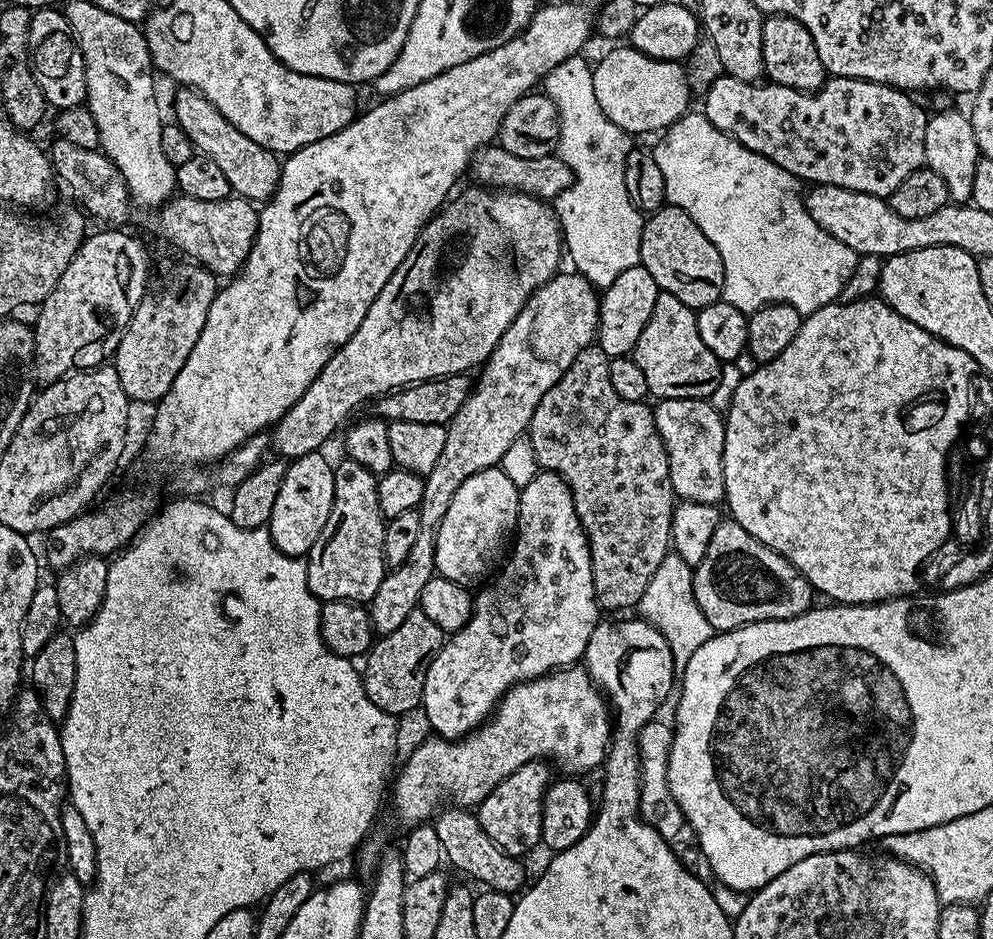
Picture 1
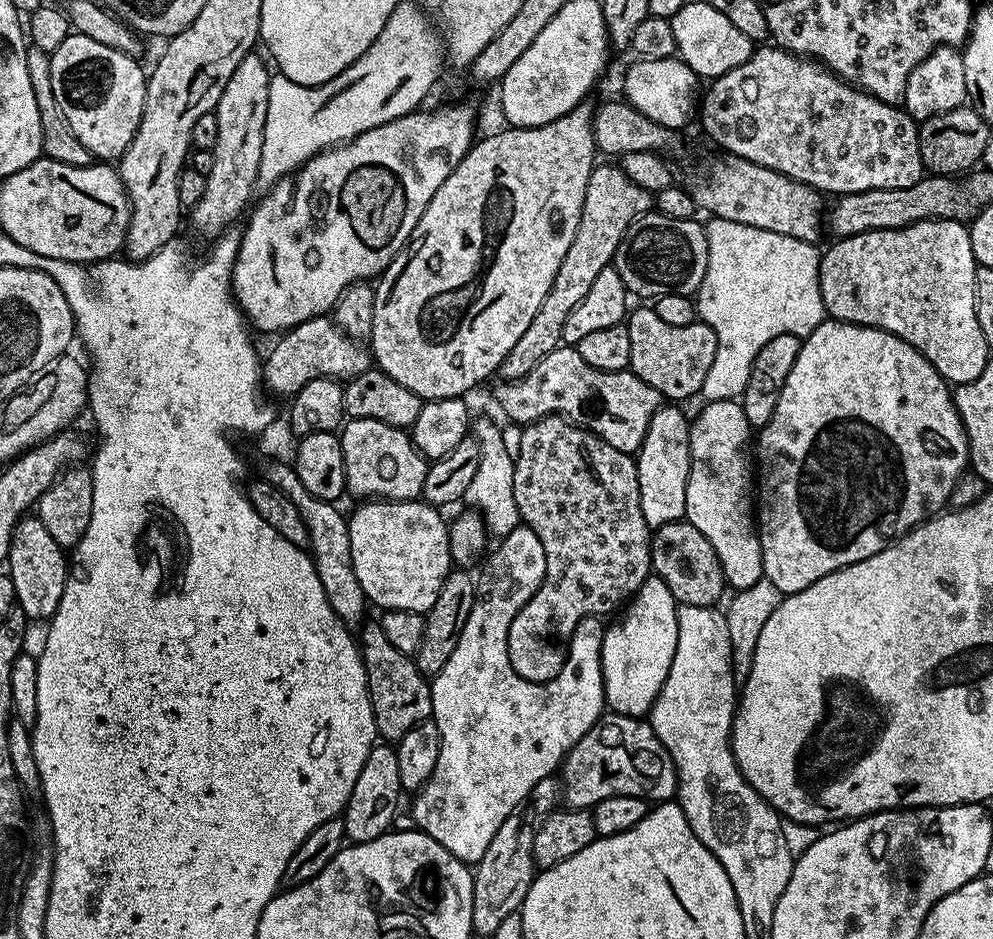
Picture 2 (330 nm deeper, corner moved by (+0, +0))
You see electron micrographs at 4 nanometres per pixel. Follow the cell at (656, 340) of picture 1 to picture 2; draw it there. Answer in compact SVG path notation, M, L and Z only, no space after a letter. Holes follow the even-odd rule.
M633 307L626 317L630 330L630 371L642 378L668 402L684 402L687 396L696 396L706 374L718 354L718 338L709 324L697 322L690 326L669 326L658 318L655 307Z

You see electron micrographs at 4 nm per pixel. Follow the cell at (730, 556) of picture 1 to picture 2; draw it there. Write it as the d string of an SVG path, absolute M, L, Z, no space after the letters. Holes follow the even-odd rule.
M677 522L655 529L652 538L652 572L661 576L670 586L670 594L674 594L677 605L713 607L723 592L726 592L722 566L718 562L718 554L714 554L714 546L706 542L706 538L693 524Z

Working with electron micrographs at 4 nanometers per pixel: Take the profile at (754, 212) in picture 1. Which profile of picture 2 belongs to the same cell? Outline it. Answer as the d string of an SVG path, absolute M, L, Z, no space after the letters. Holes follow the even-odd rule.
M712 218L703 225L704 237L708 239L708 265L706 274L702 278L698 289L698 299L696 300L696 310L699 319L705 324L709 324L718 338L718 354L714 354L714 362L710 365L710 370L706 374L706 382L702 382L699 395L705 401L710 400L735 400L744 395L746 382L750 378L750 366L754 366L754 358L770 338L778 338L778 334L794 334L801 338L809 336L824 319L826 313L822 294L820 293L820 257L821 249L814 244L807 244L798 238L790 238L786 234L774 234L770 230L758 230L758 226L742 226L742 222L730 222L726 218Z

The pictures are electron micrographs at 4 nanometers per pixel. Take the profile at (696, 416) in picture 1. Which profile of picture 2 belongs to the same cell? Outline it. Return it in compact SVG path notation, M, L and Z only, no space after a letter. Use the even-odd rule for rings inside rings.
M575 347L555 348L530 374L521 380L505 380L497 383L496 400L500 408L520 426L532 424L547 416L562 416L601 436L614 450L629 454L640 451L650 426L650 418L662 407L662 397L654 386L642 382L632 371L607 372L594 370L590 362L582 359Z

